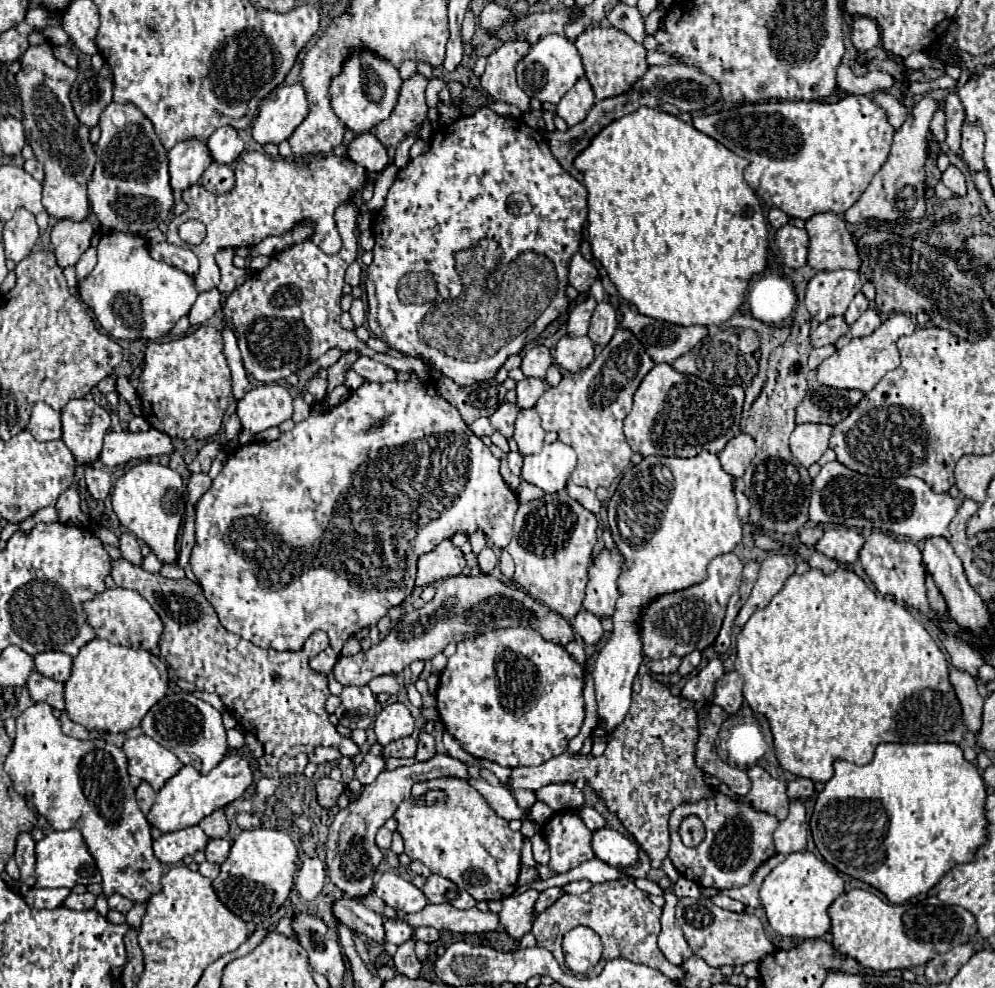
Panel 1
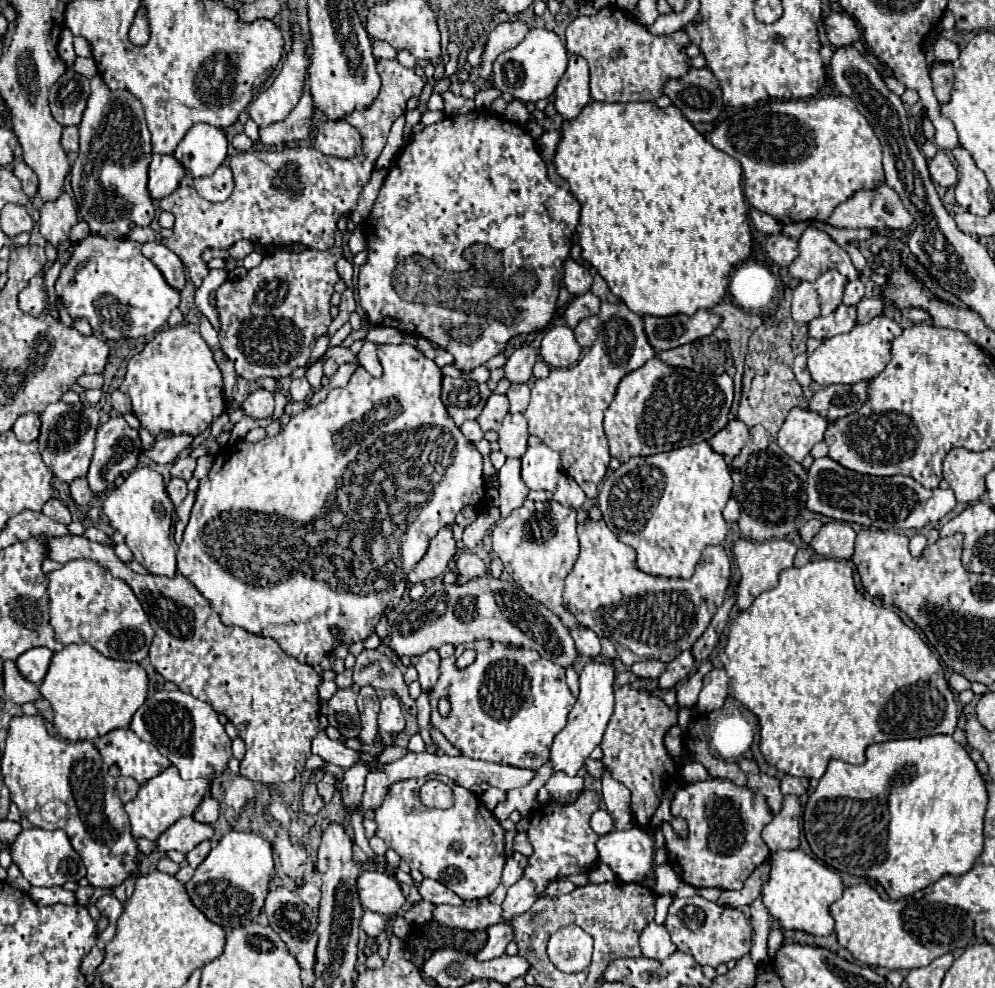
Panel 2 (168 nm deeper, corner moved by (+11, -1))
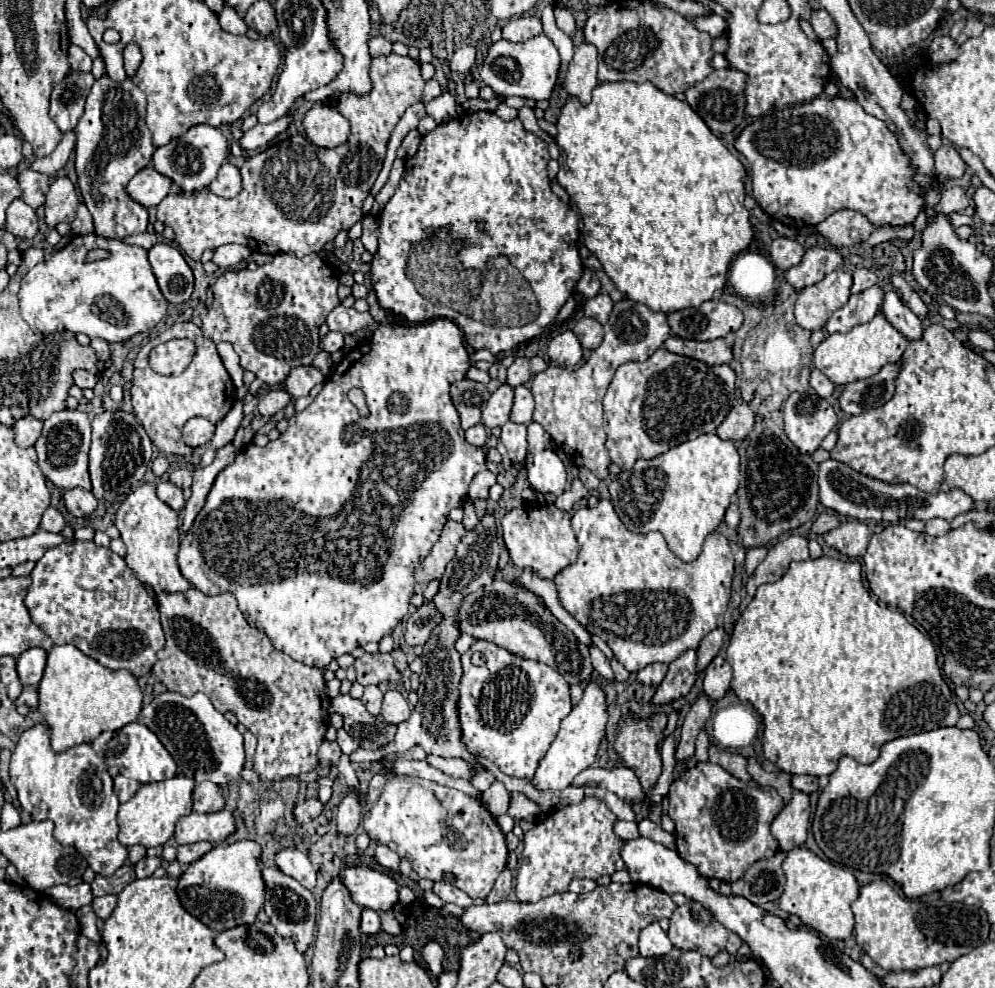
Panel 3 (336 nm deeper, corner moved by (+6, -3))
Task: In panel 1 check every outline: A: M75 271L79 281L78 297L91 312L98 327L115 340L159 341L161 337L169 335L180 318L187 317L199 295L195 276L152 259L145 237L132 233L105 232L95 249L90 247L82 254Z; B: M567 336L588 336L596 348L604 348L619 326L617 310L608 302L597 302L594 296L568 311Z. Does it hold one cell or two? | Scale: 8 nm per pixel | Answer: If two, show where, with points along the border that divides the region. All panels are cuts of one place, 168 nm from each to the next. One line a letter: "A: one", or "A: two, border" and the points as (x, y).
A: two, border (96, 248), (95, 264), (90, 272), (79, 282)
B: two, border (597, 302), (591, 314), (587, 335)

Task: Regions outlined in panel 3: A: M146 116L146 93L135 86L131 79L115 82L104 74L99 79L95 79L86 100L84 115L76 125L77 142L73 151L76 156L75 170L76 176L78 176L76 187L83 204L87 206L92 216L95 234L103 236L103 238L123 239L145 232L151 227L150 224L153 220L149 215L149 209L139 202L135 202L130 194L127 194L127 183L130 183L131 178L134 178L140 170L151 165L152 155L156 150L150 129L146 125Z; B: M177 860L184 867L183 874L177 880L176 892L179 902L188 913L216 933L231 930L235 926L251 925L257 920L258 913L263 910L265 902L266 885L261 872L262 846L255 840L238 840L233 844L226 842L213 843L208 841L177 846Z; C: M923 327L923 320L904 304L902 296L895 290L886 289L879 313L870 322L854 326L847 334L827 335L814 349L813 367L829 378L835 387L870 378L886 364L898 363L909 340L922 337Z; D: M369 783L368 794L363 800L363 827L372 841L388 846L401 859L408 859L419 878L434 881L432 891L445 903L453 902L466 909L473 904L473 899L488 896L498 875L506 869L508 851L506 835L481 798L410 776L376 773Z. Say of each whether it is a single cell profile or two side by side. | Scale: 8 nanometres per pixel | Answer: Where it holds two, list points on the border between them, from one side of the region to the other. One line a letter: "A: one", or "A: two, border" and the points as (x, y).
A: one
B: two, border (216, 844), (200, 857), (184, 868)
C: two, border (879, 313), (894, 326), (908, 341)
D: two, border (434, 881), (443, 880), (453, 884), (473, 898)

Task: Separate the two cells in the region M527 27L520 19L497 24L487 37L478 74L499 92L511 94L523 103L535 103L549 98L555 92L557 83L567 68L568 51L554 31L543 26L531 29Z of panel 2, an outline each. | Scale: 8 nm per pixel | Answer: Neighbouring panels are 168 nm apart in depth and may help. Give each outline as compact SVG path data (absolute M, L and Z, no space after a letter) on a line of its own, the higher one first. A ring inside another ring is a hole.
M516 19L515 21L497 24L493 31L490 32L483 52L482 63L478 68L479 76L485 79L489 86L492 86L491 69L495 58L506 50L515 48L520 44L530 30L527 27L525 22Z
M543 26L531 28L520 44L499 54L491 69L492 87L511 94L520 102L537 102L549 98L568 63L568 51L560 37Z

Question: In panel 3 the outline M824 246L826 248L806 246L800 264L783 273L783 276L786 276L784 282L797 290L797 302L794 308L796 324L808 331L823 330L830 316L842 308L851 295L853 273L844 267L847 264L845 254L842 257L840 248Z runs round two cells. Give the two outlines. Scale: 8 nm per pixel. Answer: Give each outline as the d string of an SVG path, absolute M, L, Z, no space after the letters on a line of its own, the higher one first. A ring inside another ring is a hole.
M809 245L806 246L800 264L783 273L783 276L786 276L783 279L784 282L799 291L802 288L821 282L826 274L834 272L837 268L846 266L846 256L843 254L842 257L840 248L824 246L826 248L822 248L822 246L809 248Z
M841 267L826 274L821 282L797 291L796 324L808 331L823 330L830 316L850 299L852 283L853 273Z

